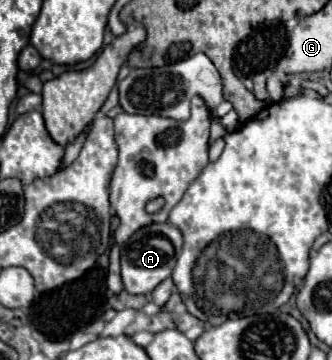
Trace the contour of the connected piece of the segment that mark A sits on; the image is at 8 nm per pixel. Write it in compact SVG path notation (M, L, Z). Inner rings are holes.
M155 222L137 230L137 234L133 234L133 238L129 238L129 242L125 242L121 248L121 278L125 290L129 294L149 294L159 282L171 276L173 266L181 254L181 248L181 232L169 222Z

